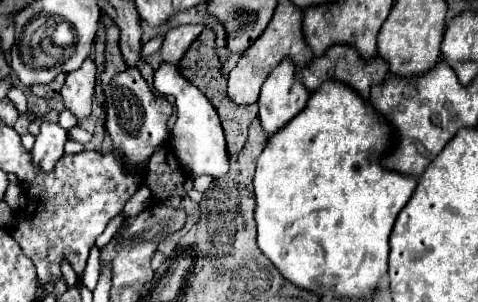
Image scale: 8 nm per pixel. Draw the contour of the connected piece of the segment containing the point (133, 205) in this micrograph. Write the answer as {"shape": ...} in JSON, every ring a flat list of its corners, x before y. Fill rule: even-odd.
{"shape":[[142,185,126,203,124,207,124,219,126,217,132,217,132,215,138,215,142,209,148,207,148,201,150,201,150,189,148,185]]}

